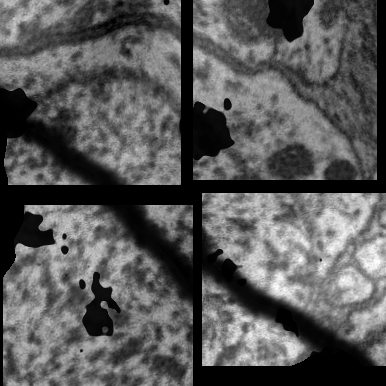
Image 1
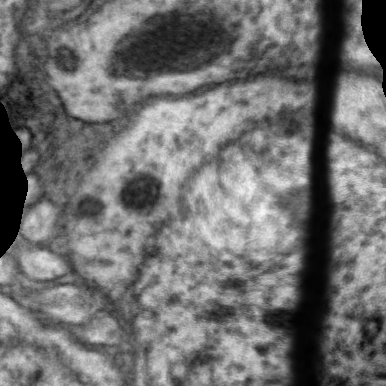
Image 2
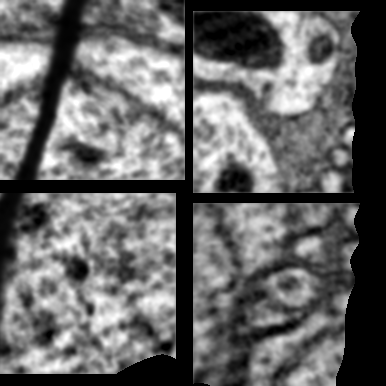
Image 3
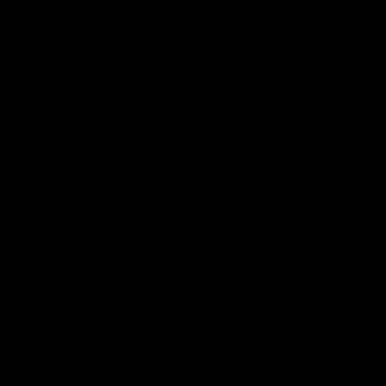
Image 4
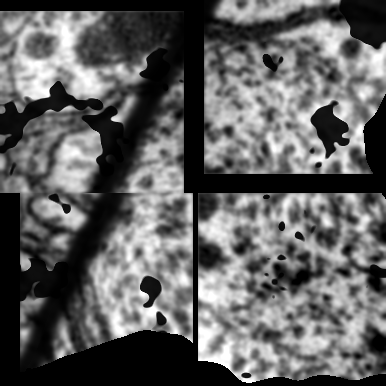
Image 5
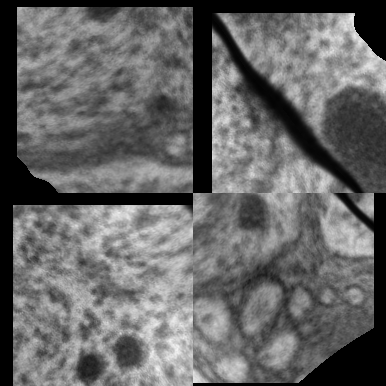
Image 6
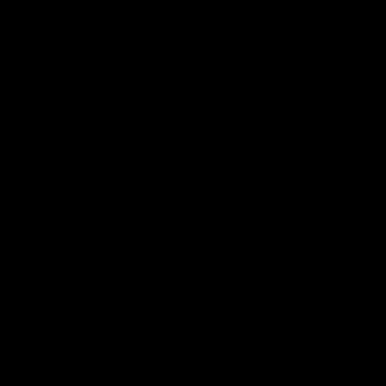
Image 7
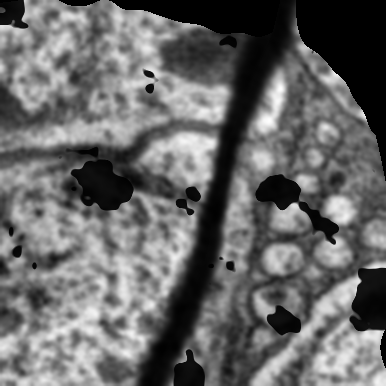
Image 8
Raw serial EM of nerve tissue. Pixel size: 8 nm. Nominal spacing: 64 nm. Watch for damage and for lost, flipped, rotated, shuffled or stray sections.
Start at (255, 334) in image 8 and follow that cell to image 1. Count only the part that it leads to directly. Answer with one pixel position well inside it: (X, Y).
(349, 288)

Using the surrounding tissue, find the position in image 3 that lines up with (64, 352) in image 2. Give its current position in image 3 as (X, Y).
(313, 337)

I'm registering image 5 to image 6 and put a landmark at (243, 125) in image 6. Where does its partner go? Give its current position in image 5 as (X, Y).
(169, 121)

